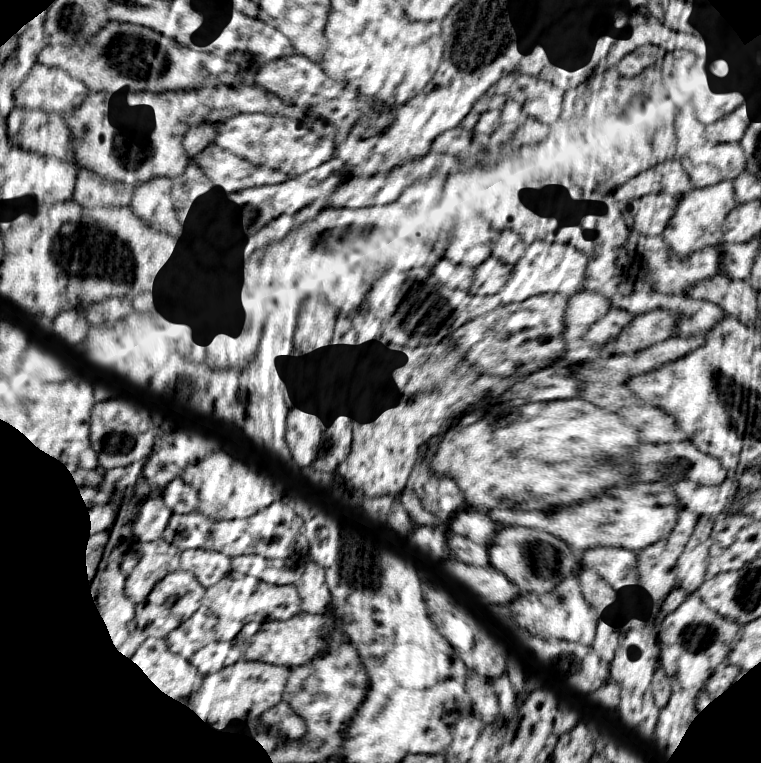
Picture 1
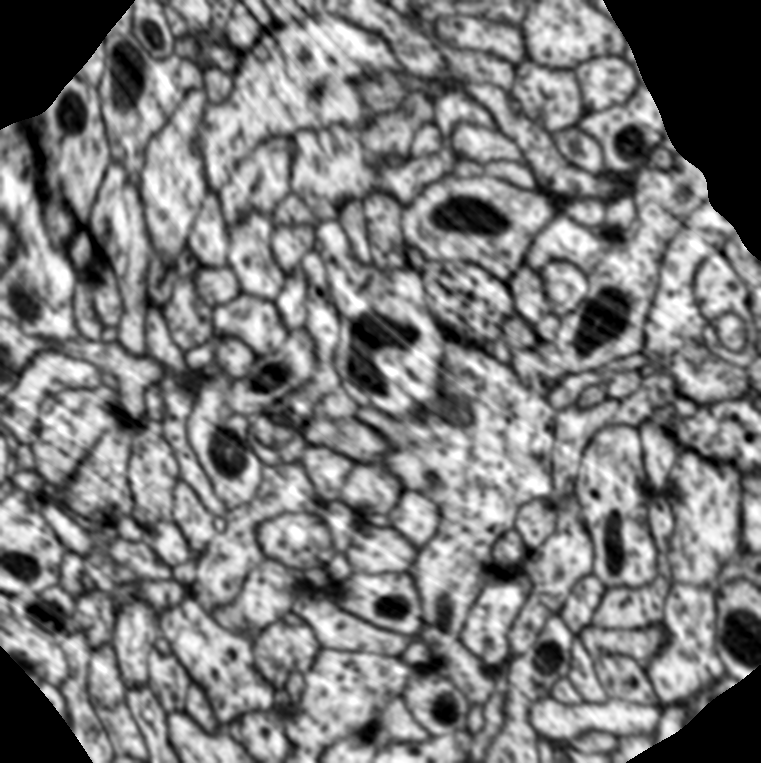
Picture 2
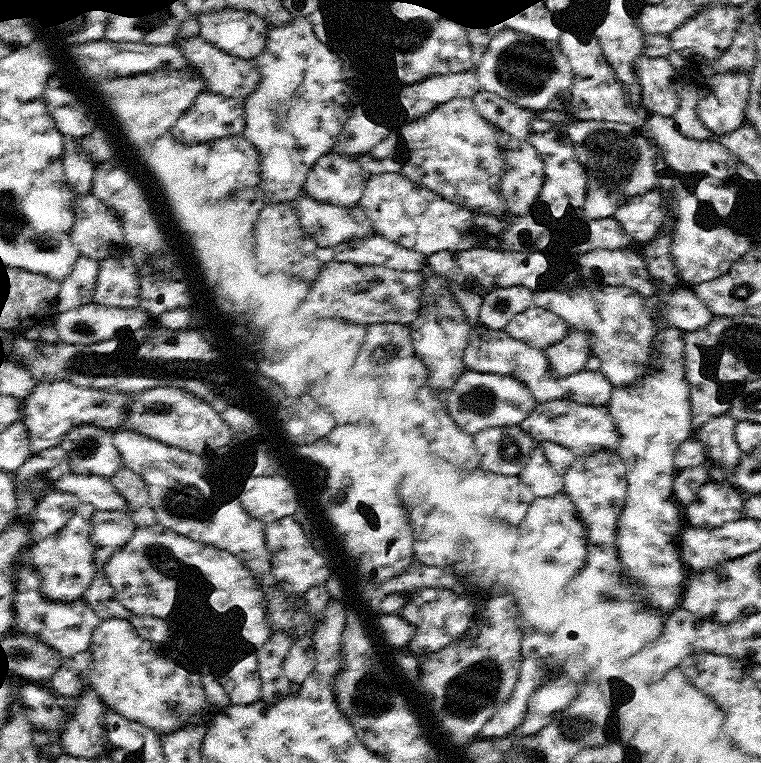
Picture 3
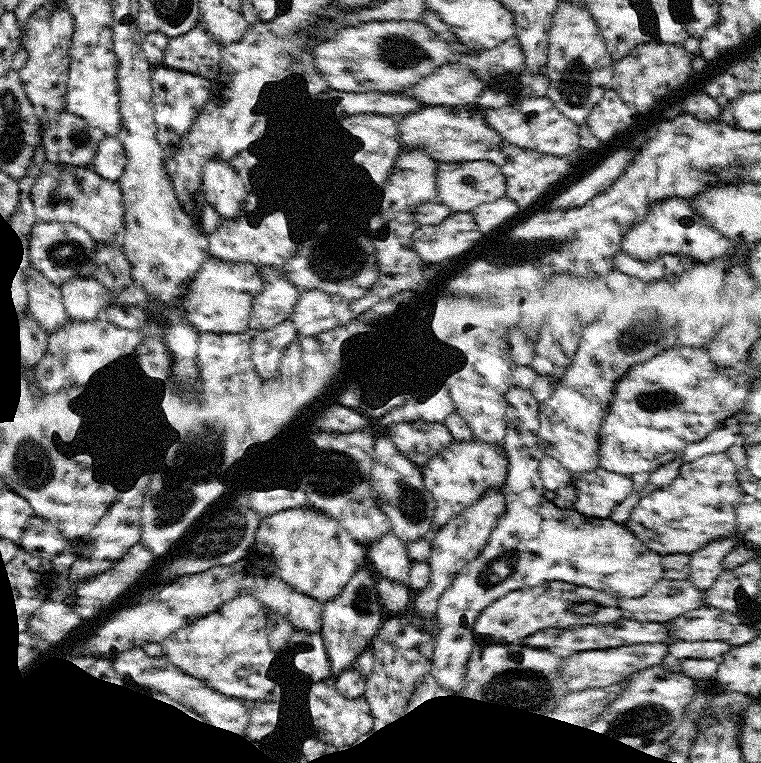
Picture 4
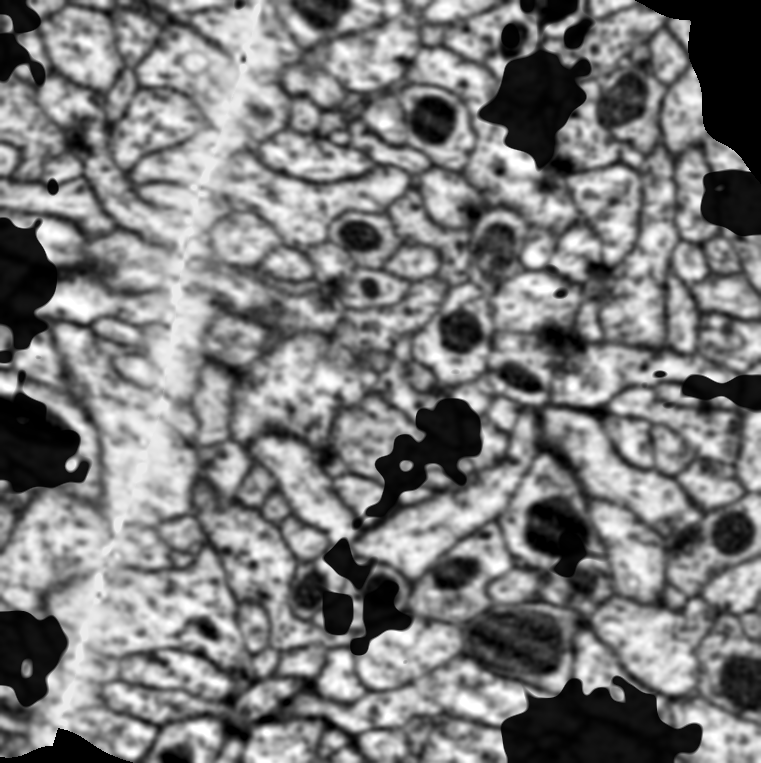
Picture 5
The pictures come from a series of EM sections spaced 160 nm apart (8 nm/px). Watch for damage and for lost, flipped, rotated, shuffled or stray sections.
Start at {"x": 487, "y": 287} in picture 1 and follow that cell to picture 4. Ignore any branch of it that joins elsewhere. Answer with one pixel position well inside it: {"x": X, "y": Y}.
{"x": 219, "y": 302}

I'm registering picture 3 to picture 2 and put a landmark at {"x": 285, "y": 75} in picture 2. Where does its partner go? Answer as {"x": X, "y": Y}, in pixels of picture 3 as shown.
{"x": 653, "y": 537}

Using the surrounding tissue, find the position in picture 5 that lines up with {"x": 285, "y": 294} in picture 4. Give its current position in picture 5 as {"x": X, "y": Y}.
{"x": 508, "y": 363}

